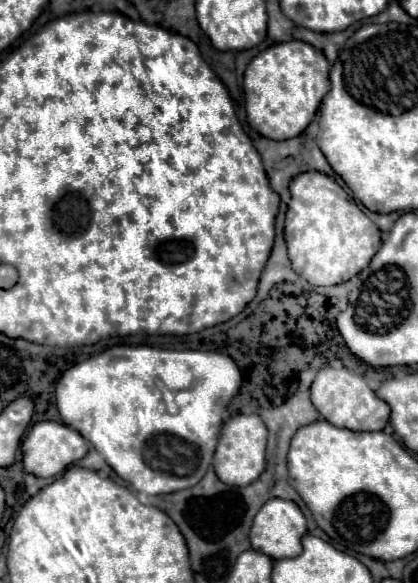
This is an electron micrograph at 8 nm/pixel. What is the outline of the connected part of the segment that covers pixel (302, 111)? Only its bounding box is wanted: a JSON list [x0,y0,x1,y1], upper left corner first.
[243,40,329,140]

